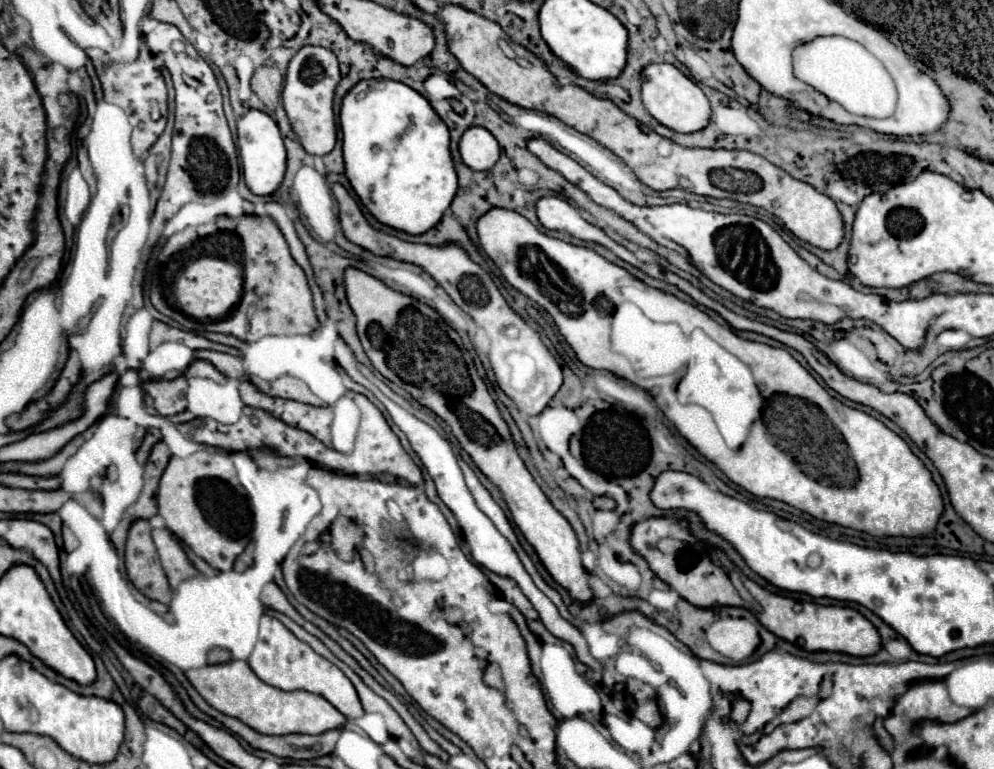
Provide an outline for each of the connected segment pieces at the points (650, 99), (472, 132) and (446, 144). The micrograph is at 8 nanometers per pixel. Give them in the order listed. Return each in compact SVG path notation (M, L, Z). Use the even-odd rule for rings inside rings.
M650 64L642 70L642 102L646 110L674 132L696 132L710 122L710 102L706 94L672 64Z
M480 126L468 128L460 138L460 156L462 162L472 170L490 170L500 158L500 146L488 130Z
M364 80L344 96L340 128L344 134L342 148L346 178L366 210L380 224L406 234L424 234L434 228L456 194L458 178L450 156L450 132L440 116L432 110L428 100L402 82Z

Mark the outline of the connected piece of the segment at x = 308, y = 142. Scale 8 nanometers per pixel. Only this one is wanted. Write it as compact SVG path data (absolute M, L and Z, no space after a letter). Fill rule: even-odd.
M304 46L292 56L288 64L282 102L284 102L284 110L288 114L294 134L298 136L300 144L304 146L308 154L324 156L336 144L336 122L334 122L332 100L334 100L334 90L338 82L340 82L338 58L328 48Z

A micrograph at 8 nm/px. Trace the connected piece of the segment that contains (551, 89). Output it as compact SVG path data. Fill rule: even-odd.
M444 6L438 18L446 24L446 38L450 52L458 58L462 68L480 80L490 92L498 94L510 104L540 110L556 116L564 124L588 134L604 148L612 150L624 164L652 190L682 188L682 180L690 184L686 190L712 198L728 198L752 206L766 208L776 214L788 230L792 230L800 240L810 242L822 250L834 250L844 238L844 220L828 196L820 194L814 186L792 178L782 168L770 164L766 158L752 154L748 150L706 150L706 148L684 148L648 126L636 122L632 116L624 114L614 102L600 100L588 94L580 86L560 86L556 78L548 72L544 62L528 52L526 48L508 40L504 30L476 12L468 12L460 6ZM500 40L506 40L512 48L512 56L500 48Z

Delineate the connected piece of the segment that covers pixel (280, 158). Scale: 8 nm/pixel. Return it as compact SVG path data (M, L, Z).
M248 110L238 118L238 148L248 188L260 196L272 194L282 184L286 172L286 148L276 122L266 112Z

